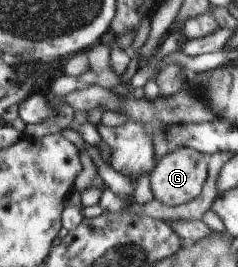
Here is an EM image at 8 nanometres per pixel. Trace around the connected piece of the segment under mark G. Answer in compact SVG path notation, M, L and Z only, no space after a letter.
M179 147L177 151L159 158L157 168L150 176L155 199L167 206L181 206L200 195L203 182L207 180L207 157L188 147Z

